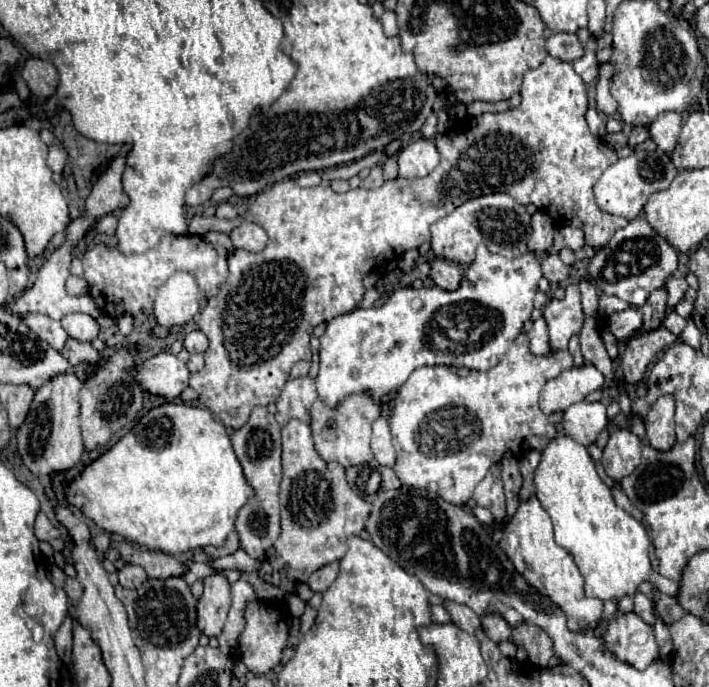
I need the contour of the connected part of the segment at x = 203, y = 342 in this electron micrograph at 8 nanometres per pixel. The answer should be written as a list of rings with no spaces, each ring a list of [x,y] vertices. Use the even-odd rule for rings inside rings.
[[[189,330],[185,334],[185,340],[183,340],[183,346],[187,352],[205,352],[207,346],[209,346],[209,340],[207,336],[201,332],[201,330]]]

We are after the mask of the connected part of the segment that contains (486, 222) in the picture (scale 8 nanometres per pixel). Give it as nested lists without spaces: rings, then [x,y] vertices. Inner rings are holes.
[[[487,194],[461,204],[449,216],[437,220],[431,226],[431,250],[437,258],[469,266],[475,260],[475,250],[479,244],[485,244],[489,252],[501,254],[509,260],[519,258],[529,252],[529,236],[531,216],[525,210],[525,206],[515,202],[509,194]]]

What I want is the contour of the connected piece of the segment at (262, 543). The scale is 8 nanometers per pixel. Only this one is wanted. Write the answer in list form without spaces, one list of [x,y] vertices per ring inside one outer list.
[[[253,408],[249,420],[235,430],[231,436],[233,450],[241,462],[243,474],[253,488],[253,496],[245,502],[245,506],[237,512],[235,528],[239,534],[241,548],[251,556],[261,560],[265,552],[275,544],[281,534],[279,526],[279,482],[281,482],[281,426],[275,422],[273,414],[267,408]]]

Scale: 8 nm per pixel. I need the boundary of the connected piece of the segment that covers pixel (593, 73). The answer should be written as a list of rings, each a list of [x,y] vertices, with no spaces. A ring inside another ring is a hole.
[[[593,48],[585,50],[583,58],[579,58],[577,62],[573,62],[573,68],[583,78],[585,84],[591,84],[597,78],[597,72],[599,72],[599,64],[597,64],[597,58],[595,58],[595,50]]]

